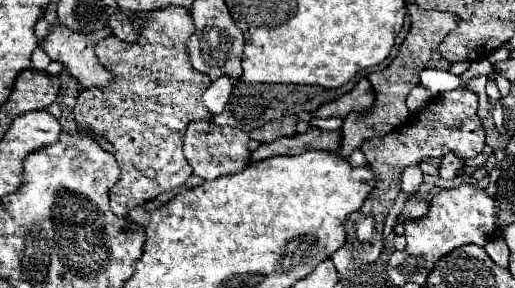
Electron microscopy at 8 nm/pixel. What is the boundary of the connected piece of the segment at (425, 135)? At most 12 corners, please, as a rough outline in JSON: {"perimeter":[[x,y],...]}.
{"perimeter":[[468,89],[362,143],[376,187],[360,213],[384,213],[412,163],[484,149]]}

